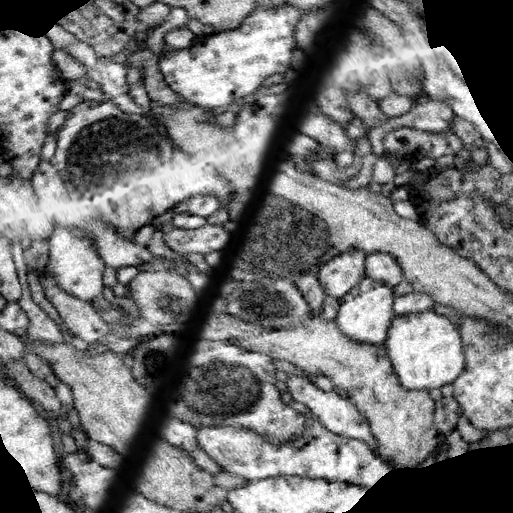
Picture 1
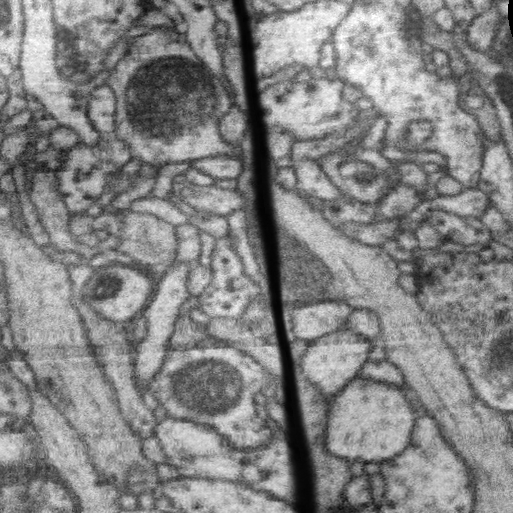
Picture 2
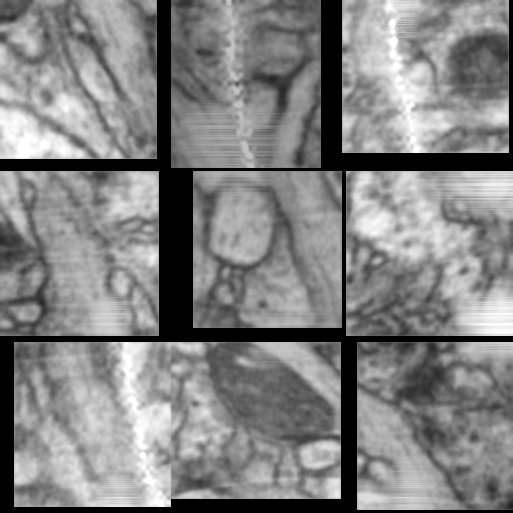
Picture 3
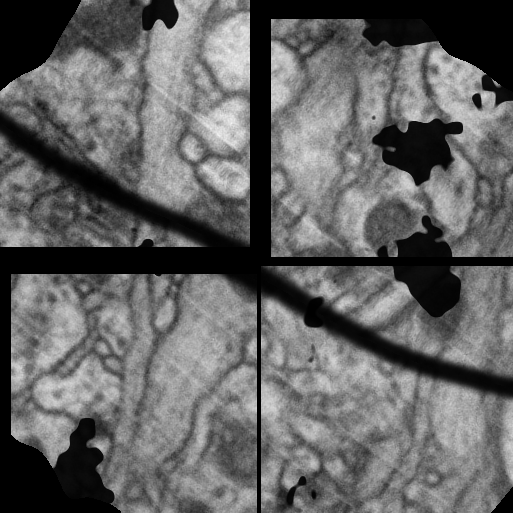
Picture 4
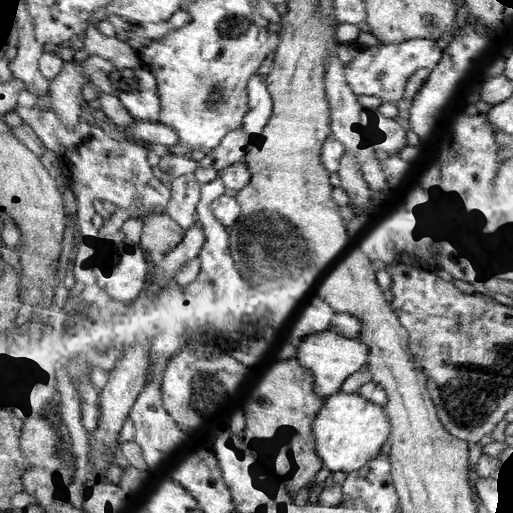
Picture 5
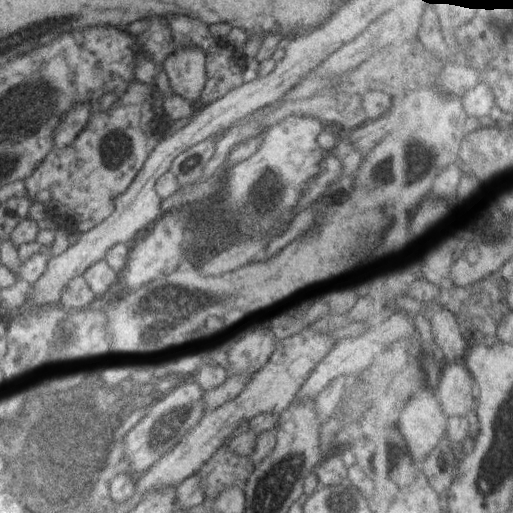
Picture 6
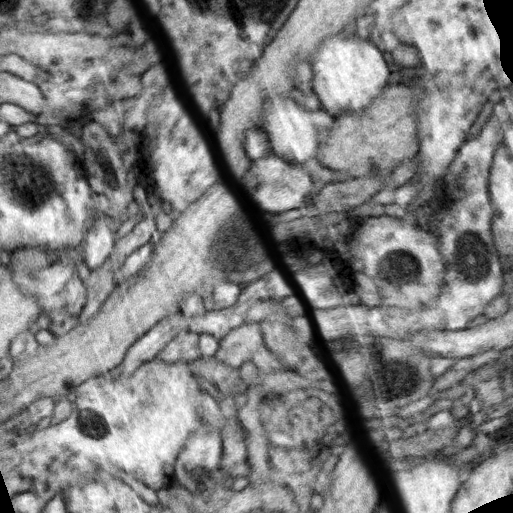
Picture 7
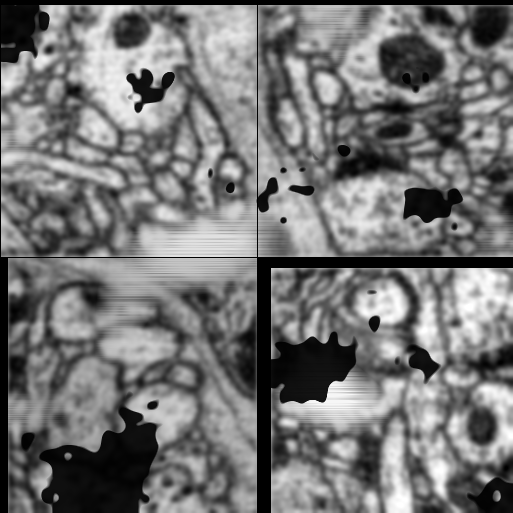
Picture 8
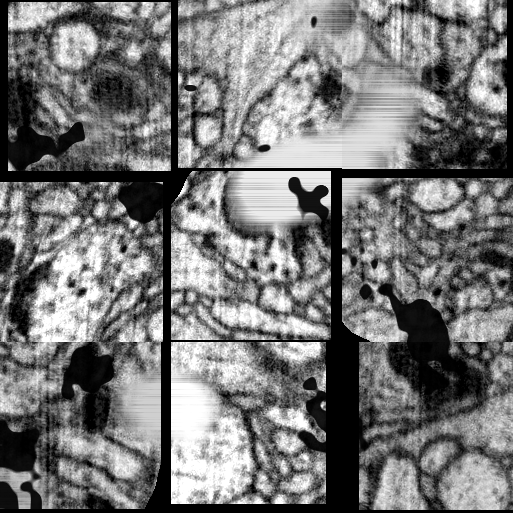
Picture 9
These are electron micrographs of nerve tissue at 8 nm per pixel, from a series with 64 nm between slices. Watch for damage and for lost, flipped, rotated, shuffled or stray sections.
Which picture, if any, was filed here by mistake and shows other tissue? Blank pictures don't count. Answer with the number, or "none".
6

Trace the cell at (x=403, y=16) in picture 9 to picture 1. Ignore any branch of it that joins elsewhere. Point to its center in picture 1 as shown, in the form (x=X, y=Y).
(x=402, y=421)

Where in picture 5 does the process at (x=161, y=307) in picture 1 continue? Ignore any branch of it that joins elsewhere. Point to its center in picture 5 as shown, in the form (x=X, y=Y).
(x=160, y=233)

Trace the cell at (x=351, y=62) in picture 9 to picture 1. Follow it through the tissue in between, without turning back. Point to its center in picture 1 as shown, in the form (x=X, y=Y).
(x=340, y=276)

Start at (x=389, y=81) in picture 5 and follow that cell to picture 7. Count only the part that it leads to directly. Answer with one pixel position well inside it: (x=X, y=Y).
(x=59, y=289)

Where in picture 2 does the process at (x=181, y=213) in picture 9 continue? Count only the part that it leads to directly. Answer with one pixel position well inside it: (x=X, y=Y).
(x=378, y=48)

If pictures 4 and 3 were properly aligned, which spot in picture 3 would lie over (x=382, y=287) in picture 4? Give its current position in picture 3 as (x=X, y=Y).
(x=302, y=155)

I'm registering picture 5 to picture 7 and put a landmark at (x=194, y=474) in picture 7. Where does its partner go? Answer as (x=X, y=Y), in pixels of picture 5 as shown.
(x=133, y=83)

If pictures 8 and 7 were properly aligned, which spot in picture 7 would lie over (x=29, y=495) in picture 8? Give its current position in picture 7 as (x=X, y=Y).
(x=458, y=153)

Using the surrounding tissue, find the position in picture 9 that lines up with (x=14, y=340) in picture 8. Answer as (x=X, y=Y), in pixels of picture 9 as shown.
(x=342, y=98)

